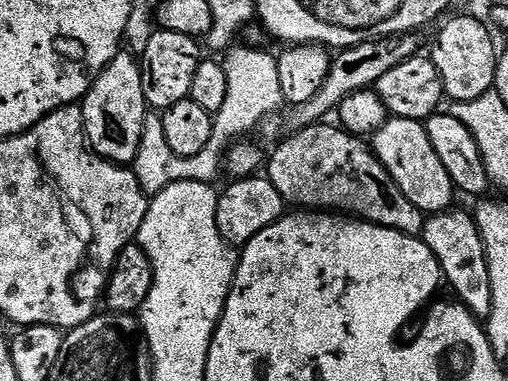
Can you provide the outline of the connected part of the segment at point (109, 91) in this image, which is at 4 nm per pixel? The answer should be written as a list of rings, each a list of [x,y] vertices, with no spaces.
[[[120,63],[109,64],[84,97],[84,133],[88,136],[93,152],[97,152],[102,159],[111,164],[132,166],[136,163],[136,155],[140,153],[144,123],[149,118],[150,109],[148,99],[144,97],[146,76],[141,65],[139,68],[136,64]]]

